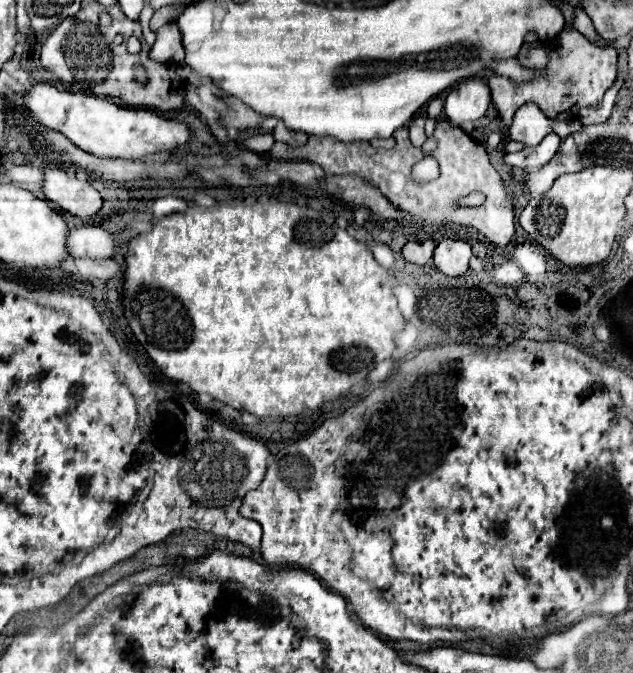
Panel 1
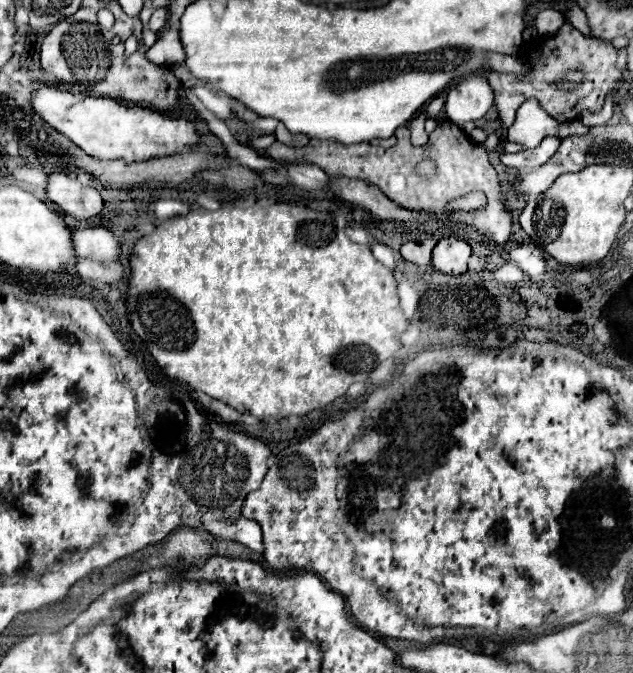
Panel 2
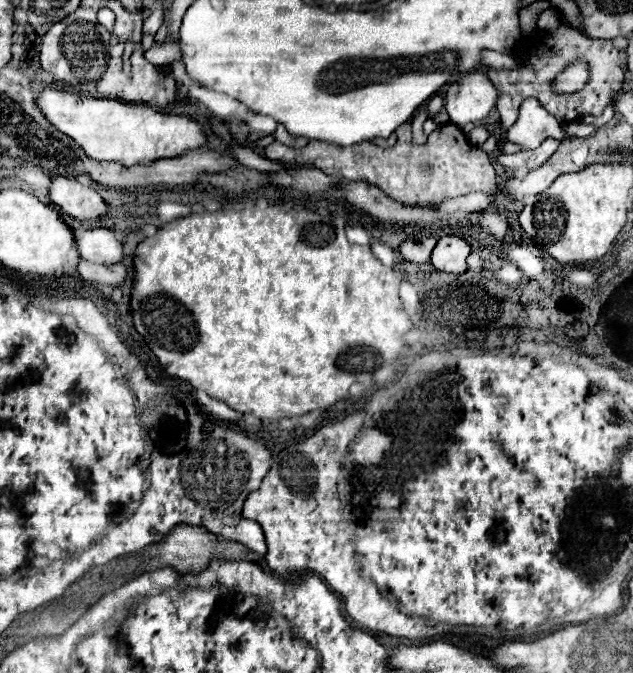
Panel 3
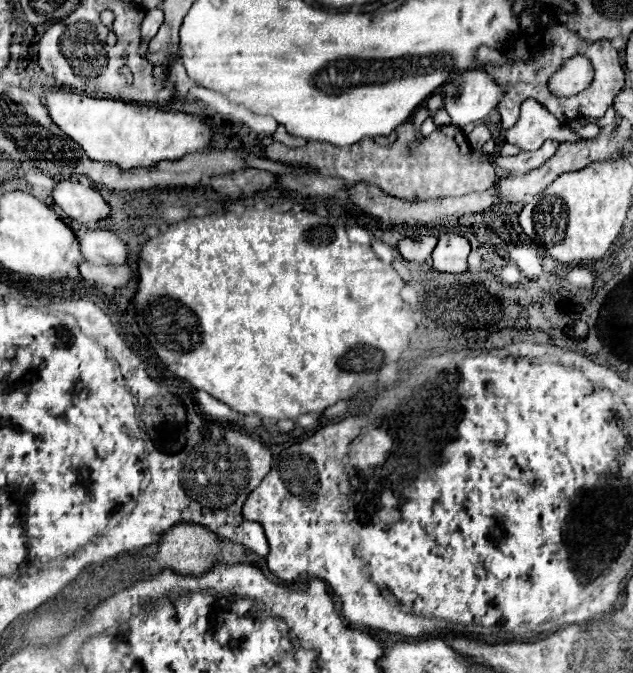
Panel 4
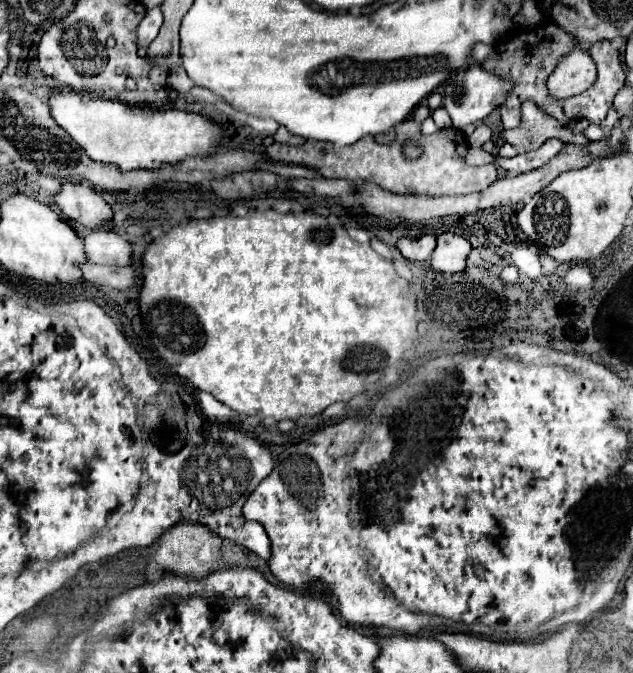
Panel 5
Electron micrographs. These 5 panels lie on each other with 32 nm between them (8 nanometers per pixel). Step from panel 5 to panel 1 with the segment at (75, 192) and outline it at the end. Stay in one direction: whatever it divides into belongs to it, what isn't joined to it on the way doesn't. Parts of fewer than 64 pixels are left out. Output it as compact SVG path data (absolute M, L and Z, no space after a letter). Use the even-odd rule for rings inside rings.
M44 168L44 194L62 210L78 218L88 218L100 212L102 198L96 188L76 178L70 178L64 170Z

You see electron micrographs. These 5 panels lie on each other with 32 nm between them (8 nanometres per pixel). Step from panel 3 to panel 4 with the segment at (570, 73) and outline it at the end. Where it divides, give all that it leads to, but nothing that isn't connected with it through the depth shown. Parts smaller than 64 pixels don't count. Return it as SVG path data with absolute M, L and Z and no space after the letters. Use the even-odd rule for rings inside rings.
M576 54L574 58L568 58L558 72L550 78L548 86L554 96L574 96L590 86L594 78L594 66L586 56Z

